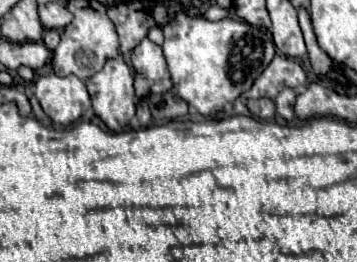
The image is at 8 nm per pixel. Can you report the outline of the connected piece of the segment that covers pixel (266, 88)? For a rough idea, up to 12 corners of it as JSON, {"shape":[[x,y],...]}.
{"shape":[[285,56],[253,82],[243,98],[277,98],[285,88],[303,88],[303,68]]}

